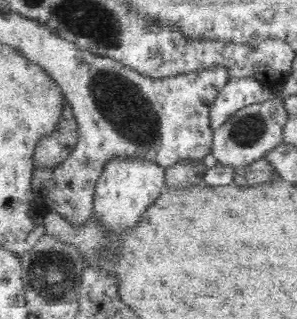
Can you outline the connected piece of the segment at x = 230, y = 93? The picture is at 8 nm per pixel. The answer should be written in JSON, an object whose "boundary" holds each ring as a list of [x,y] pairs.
{"boundary":[[[256,76],[230,78],[229,83],[218,93],[211,108],[211,124],[216,130],[220,124],[248,104],[258,104],[270,95],[270,91]]]}

